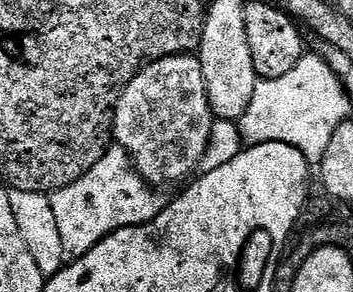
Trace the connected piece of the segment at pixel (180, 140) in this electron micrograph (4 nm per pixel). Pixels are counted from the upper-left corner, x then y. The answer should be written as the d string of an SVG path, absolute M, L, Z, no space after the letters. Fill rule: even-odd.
M197 55L164 57L146 65L121 92L113 115L116 144L129 152L138 173L157 187L161 187L164 181L183 180L204 159L209 149L209 140L213 137L213 125L215 118L208 105L207 87L204 85L201 60Z

